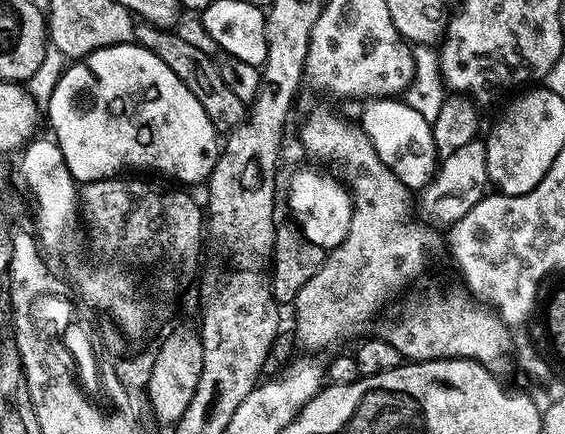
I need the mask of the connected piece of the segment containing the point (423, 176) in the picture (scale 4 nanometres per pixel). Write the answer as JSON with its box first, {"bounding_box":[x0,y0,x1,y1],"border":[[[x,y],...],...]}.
{"bounding_box":[358,97,438,191],"border":[[[373,97],[363,102],[364,110],[360,113],[358,126],[361,132],[368,137],[382,163],[391,173],[399,179],[404,188],[409,191],[423,190],[424,186],[432,180],[438,169],[438,154],[434,147],[432,135],[432,122],[422,119],[414,107],[410,107],[403,99],[393,99],[392,97]]]}

